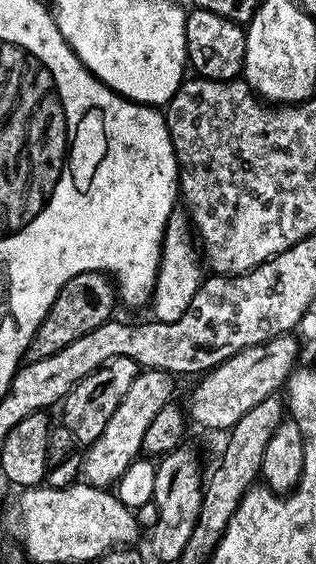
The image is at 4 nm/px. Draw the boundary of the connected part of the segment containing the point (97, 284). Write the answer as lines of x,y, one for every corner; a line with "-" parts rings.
93,270
72,276
72,280
60,288
56,300
38,325
38,331
30,341
29,357
35,359
52,356
60,352
60,348
68,348
72,340
80,340
84,332
92,332
92,328
100,328
100,324
111,321
114,302
116,306
116,286
105,273

